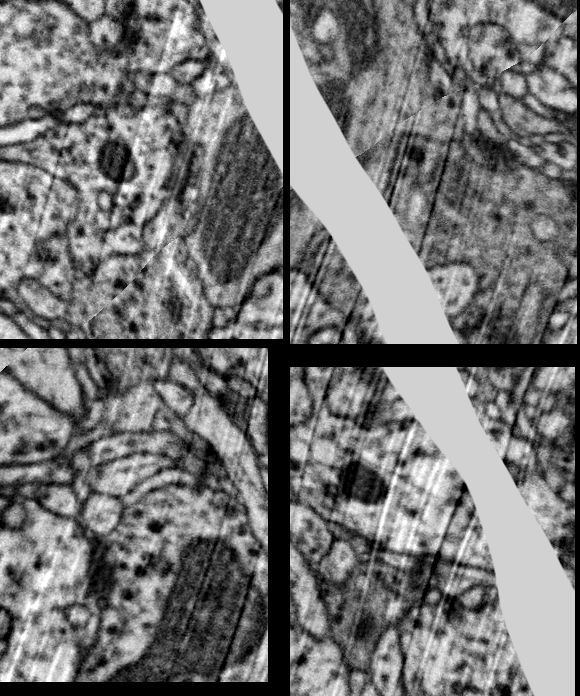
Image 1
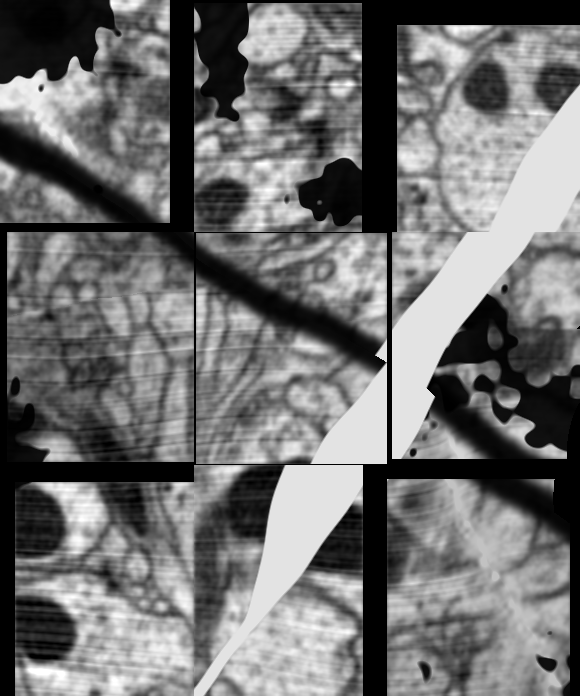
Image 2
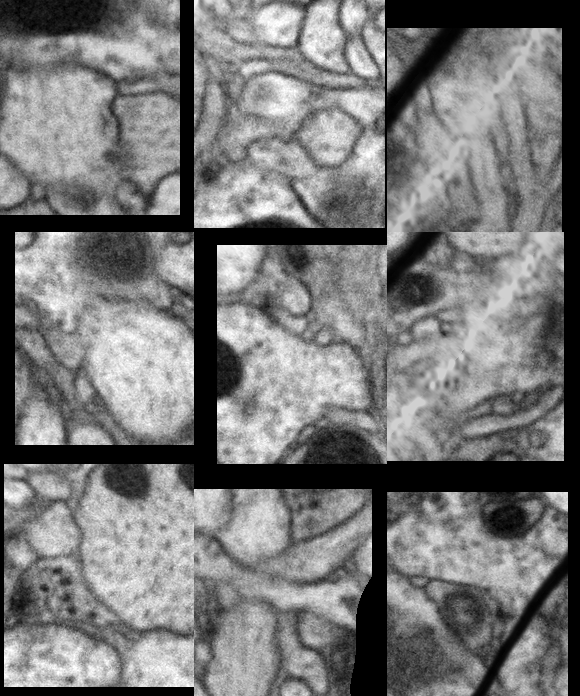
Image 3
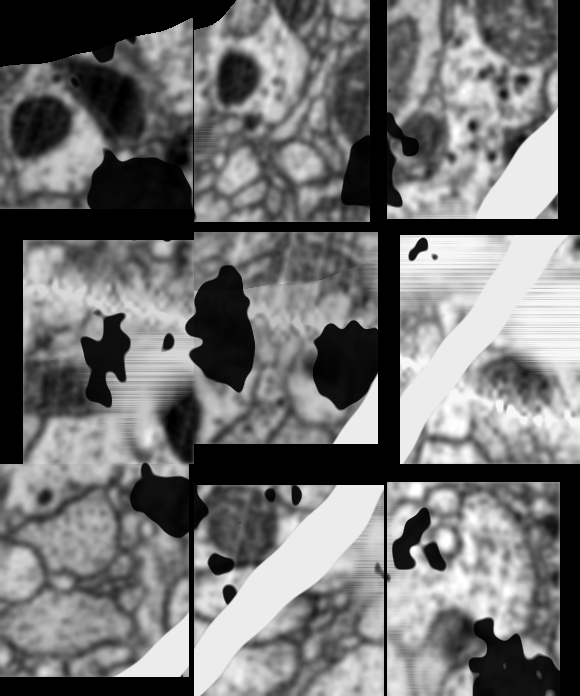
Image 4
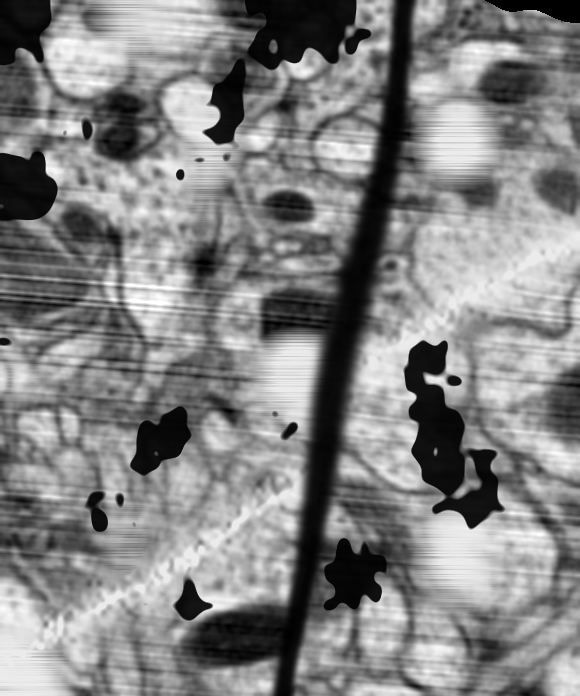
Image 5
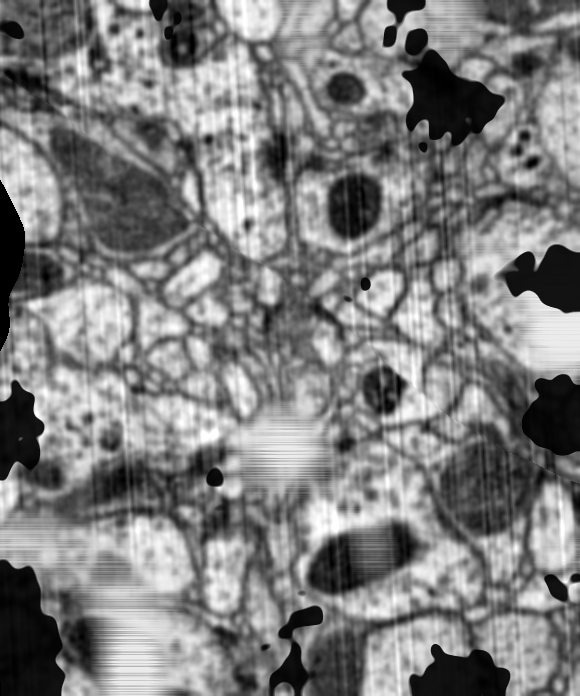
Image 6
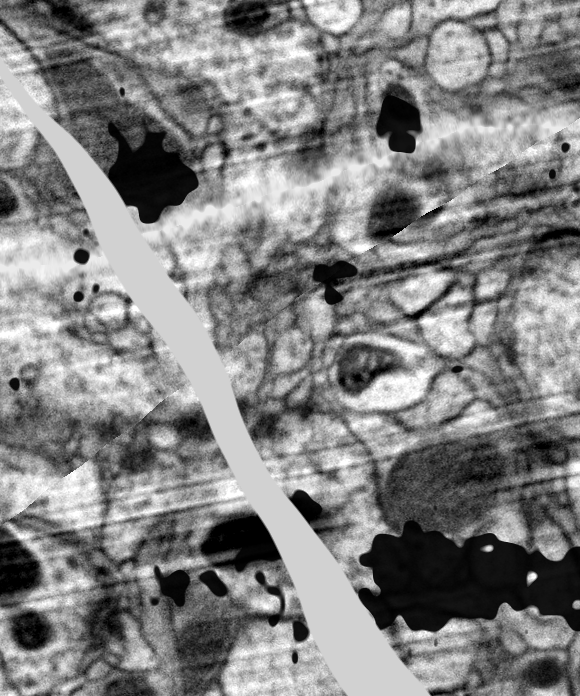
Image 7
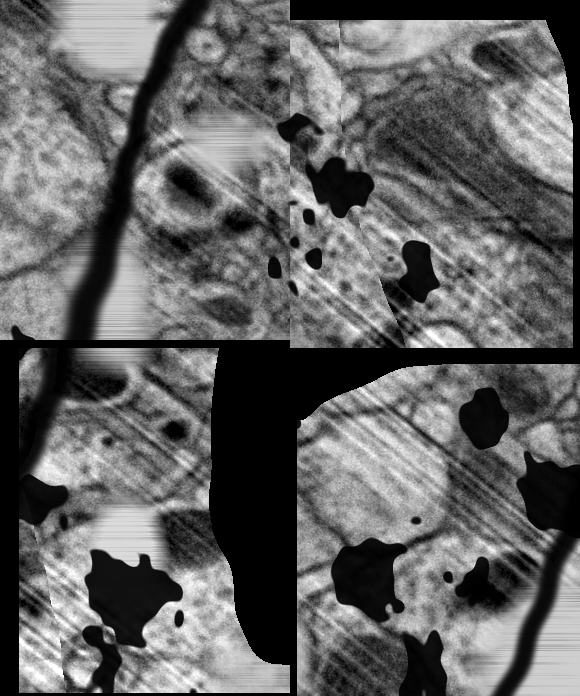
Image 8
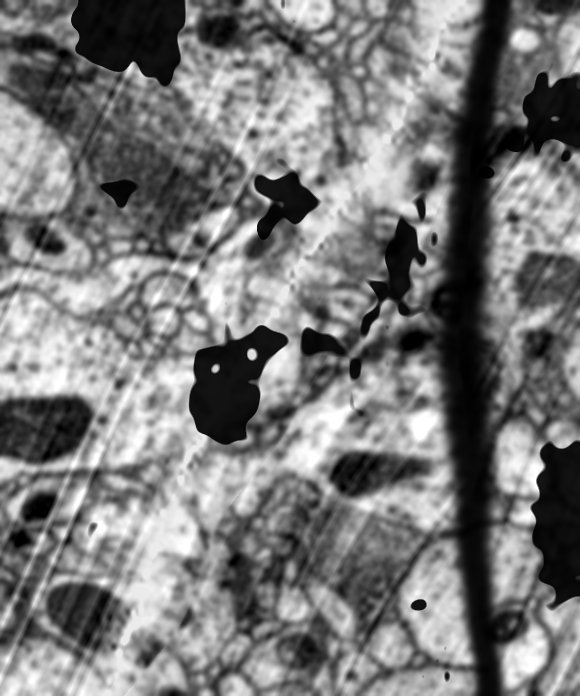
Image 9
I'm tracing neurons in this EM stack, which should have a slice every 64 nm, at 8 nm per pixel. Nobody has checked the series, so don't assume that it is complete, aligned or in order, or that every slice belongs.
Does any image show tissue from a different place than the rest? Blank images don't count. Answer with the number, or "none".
1

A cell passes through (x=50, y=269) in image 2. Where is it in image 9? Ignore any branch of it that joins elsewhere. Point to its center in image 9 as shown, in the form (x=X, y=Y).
(x=217, y=223)

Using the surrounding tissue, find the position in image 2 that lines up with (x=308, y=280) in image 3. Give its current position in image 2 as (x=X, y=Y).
(x=149, y=546)

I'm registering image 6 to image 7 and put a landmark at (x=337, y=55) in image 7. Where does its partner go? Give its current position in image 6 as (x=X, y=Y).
(x=273, y=63)

